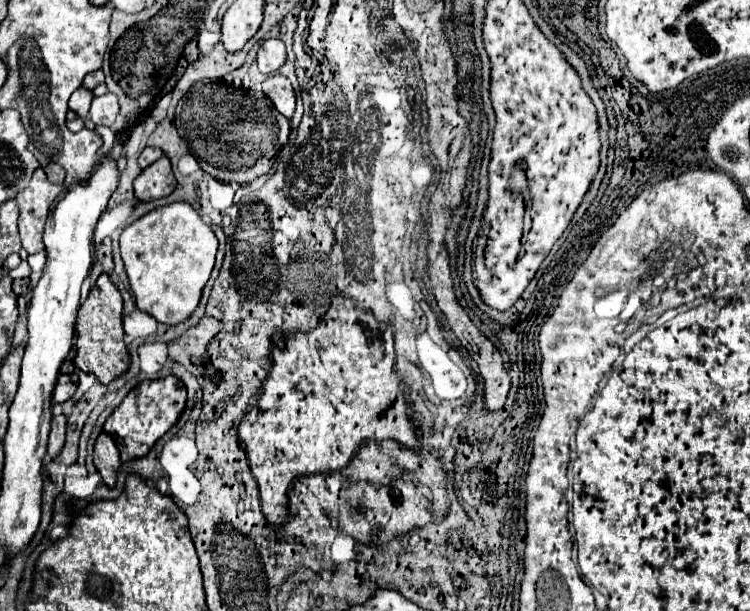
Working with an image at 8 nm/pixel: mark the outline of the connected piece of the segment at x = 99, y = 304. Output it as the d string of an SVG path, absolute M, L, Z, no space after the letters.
M102 274L96 286L90 290L86 302L78 310L76 318L76 358L74 364L86 372L94 374L102 384L110 384L130 368L130 354L124 342L122 328L122 296L118 288L110 282L106 274Z

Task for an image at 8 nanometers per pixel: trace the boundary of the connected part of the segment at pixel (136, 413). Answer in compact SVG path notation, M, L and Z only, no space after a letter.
M176 376L142 382L112 412L112 416L104 424L104 432L112 436L114 444L120 450L122 462L130 462L146 456L152 450L152 446L180 420L184 408L186 408L186 388Z

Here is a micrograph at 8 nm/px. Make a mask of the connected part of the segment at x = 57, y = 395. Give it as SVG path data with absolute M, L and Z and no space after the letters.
M60 374L58 376L58 384L54 388L54 402L66 402L68 398L74 396L76 388L78 388L78 374Z

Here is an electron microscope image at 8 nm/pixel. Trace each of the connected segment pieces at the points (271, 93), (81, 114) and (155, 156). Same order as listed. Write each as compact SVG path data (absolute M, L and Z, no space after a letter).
M280 74L268 76L268 80L262 82L262 92L268 96L268 100L274 104L274 108L282 116L292 118L294 108L296 108L296 98L294 98L294 90L292 90L288 78L284 78Z
M78 88L72 96L70 96L70 102L68 102L68 106L70 106L70 110L72 112L76 112L78 114L78 118L80 120L86 120L86 116L88 116L88 110L90 110L90 102L92 102L92 92L88 90L88 88Z
M144 148L142 152L140 152L140 156L138 156L138 166L144 170L144 168L148 168L150 164L154 164L156 160L160 160L164 156L164 152L160 150L160 148Z

